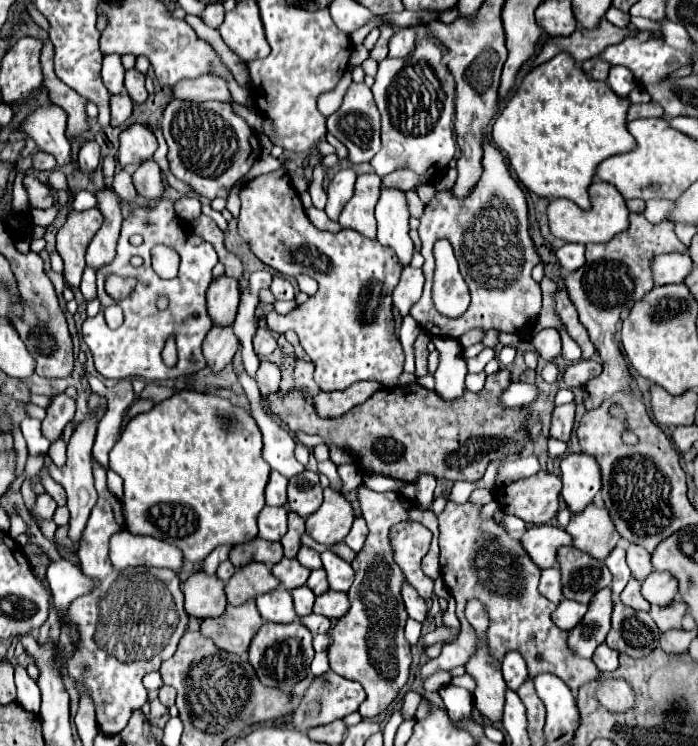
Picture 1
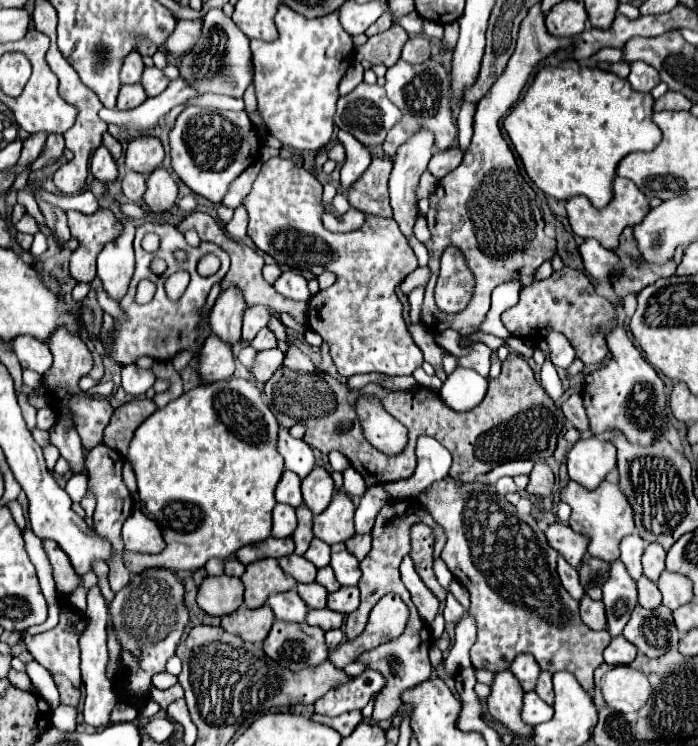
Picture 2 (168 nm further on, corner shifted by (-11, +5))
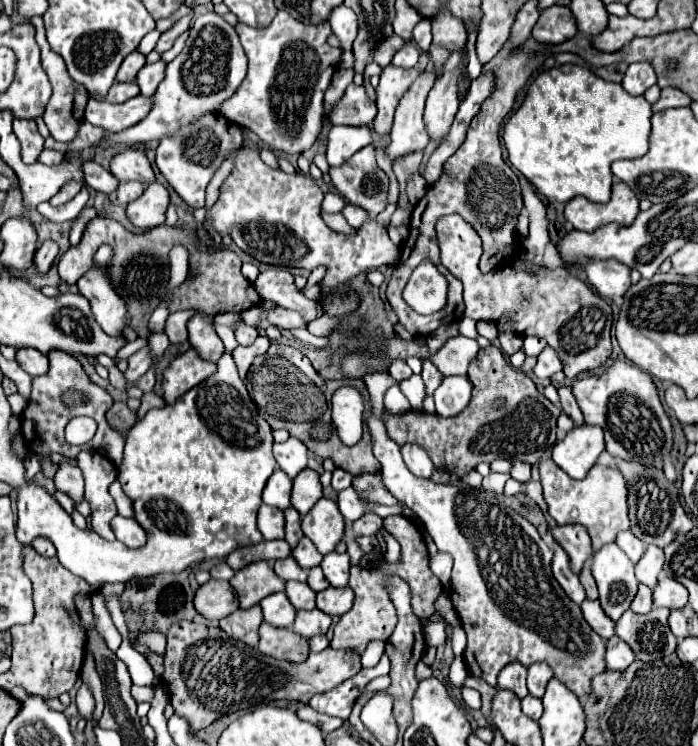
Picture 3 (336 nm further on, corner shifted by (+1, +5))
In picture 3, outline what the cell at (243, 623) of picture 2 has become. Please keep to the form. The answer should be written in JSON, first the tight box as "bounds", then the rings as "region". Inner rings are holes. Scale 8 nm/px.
{"bounds":[220,606,262,646],"region":[[[252,606],[248,610],[238,608],[236,612],[232,612],[230,616],[220,620],[220,628],[228,636],[232,636],[232,638],[236,638],[248,646],[258,644],[260,624],[262,624],[262,608],[260,606]]]}

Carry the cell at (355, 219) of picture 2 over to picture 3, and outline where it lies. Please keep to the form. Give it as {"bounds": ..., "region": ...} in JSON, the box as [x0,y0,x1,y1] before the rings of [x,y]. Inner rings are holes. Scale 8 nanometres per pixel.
{"bounds":[342,204,368,228],"region":[[[346,204],[342,210],[342,216],[348,220],[348,224],[352,228],[358,228],[360,224],[364,224],[364,220],[368,220],[368,212],[364,212],[362,208],[356,208],[352,204]]]}

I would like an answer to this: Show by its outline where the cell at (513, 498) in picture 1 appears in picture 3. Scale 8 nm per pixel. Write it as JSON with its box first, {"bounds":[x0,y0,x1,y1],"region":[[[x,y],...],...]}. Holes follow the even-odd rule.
{"bounds":[510,460,530,482],"region":[[[514,460],[514,468],[512,468],[510,476],[512,476],[514,480],[518,480],[518,482],[528,482],[528,480],[530,480],[530,464]]]}

